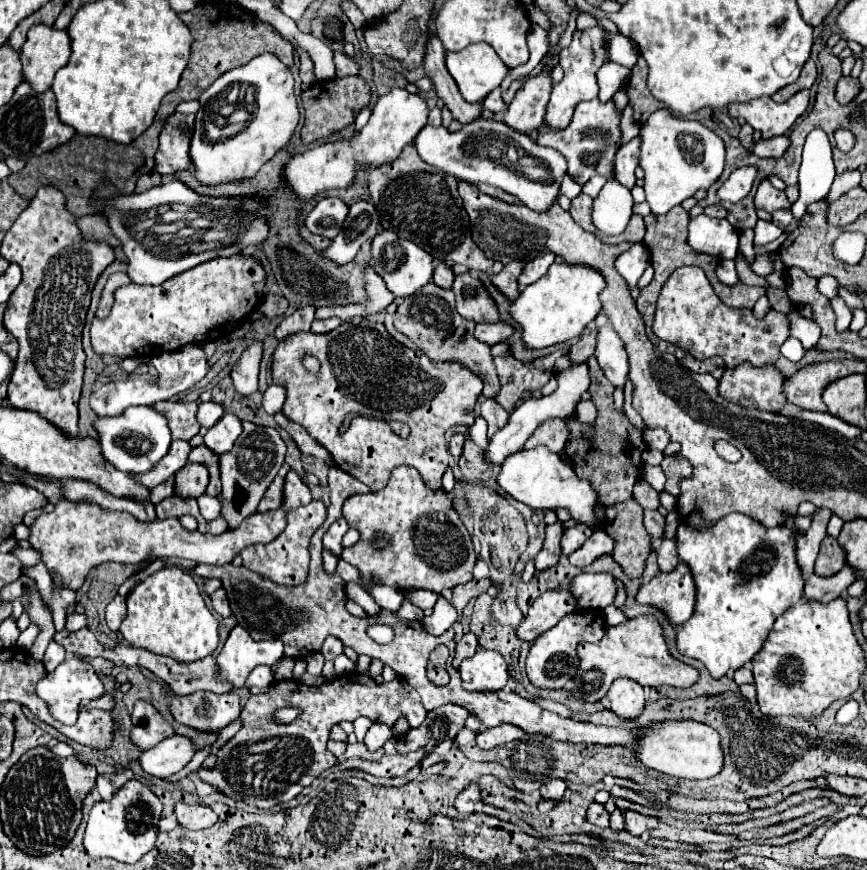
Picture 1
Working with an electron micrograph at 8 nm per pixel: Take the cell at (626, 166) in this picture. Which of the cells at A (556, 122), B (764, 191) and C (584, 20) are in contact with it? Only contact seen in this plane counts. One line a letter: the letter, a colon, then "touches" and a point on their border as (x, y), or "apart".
A: apart
B: apart
C: apart

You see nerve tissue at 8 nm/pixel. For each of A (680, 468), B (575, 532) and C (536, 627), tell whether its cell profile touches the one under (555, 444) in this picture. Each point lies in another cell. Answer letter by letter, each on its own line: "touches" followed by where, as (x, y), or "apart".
A: apart
B: apart
C: apart

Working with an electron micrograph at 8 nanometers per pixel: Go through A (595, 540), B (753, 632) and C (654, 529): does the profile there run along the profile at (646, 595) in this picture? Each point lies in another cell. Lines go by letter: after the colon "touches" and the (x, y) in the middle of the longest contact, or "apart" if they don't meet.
A: apart
B: touches (695, 590)
C: apart

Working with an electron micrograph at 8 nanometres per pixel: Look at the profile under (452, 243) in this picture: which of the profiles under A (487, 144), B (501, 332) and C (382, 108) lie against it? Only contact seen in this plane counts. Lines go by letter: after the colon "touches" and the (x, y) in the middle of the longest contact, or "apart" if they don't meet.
A: touches (433, 165)
B: apart
C: touches (393, 160)

